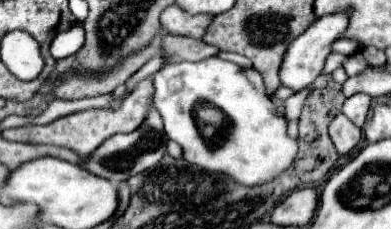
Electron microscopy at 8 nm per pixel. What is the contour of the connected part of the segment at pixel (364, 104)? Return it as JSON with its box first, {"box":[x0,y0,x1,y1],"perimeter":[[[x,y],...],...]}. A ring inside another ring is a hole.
{"box":[343,94,371,128],"perimeter":[[[355,94],[351,98],[345,100],[343,104],[343,114],[359,128],[363,128],[365,120],[367,120],[367,112],[371,106],[371,98],[367,94]]]}

